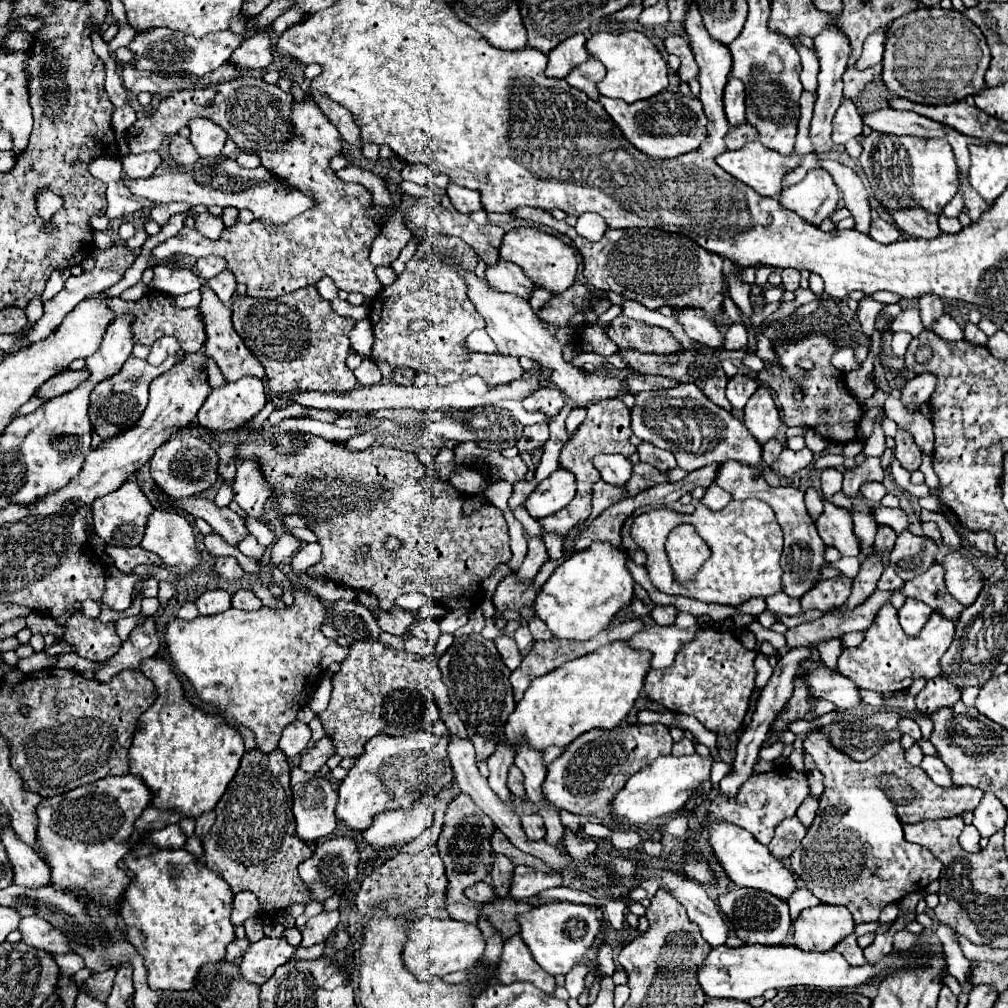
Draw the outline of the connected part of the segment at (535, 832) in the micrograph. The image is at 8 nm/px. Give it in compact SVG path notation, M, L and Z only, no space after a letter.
M536 813L522 815L522 829L524 829L526 837L530 837L532 841L540 841L546 835L546 829L542 825L542 817L538 817Z

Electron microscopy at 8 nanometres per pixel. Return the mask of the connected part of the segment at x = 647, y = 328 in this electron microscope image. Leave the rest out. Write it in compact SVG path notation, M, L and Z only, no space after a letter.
M622 315L610 323L608 337L618 345L618 349L634 347L642 353L676 353L680 349L680 343L672 337L670 331Z

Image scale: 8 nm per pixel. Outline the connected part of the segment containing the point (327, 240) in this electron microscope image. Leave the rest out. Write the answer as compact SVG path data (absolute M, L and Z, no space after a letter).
M306 99L304 103L296 103L292 121L294 121L294 133L296 133L294 139L288 141L278 151L262 151L258 155L260 155L262 167L270 169L274 177L282 181L282 185L290 183L290 189L302 189L304 193L310 193L310 197L314 197L314 209L308 209L306 213L300 213L298 217L290 219L286 225L282 225L282 229L274 229L274 225L262 225L262 221L258 219L254 219L252 223L238 223L224 229L220 239L216 241L200 235L196 229L182 227L174 237L170 237L168 241L152 249L152 255L158 261L168 259L170 255L190 255L196 259L208 257L208 255L220 255L226 259L228 269L236 275L236 281L248 287L250 297L280 297L300 287L314 285L322 277L330 277L338 289L358 291L366 297L374 297L382 289L382 283L378 281L374 273L374 265L368 259L370 245L380 235L380 225L368 215L368 209L372 205L372 193L358 183L340 181L334 175L334 171L328 167L332 157L342 149L342 141L340 141L338 129L330 125L328 117L322 113L322 109L318 109L318 105L314 105L310 99Z

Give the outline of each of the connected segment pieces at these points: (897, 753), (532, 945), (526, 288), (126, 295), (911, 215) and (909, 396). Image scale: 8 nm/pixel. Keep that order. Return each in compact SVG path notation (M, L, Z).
M812 731L804 749L812 755L818 771L824 775L824 793L820 795L820 805L814 823L810 825L800 847L792 853L792 871L806 883L822 903L844 905L854 915L854 923L878 921L880 911L888 903L898 903L912 891L922 891L940 875L940 861L930 853L930 849L908 843L904 839L902 827L906 823L918 823L922 819L940 819L950 815L962 815L974 811L982 799L982 789L978 787L938 787L922 767L914 767L904 759L904 749L898 741L892 741L872 755L868 761L858 763L846 757L842 751L830 747L830 741L820 733Z
M550 901L544 905L538 905L526 915L520 915L520 935L528 949L532 951L532 957L536 963L546 969L552 975L570 973L590 951L592 941L600 929L600 909L592 905L578 905L570 901Z
M498 261L496 267L488 267L486 279L500 293L514 293L518 297L526 297L526 301L530 301L530 295L536 289L536 285L526 277L526 273L522 273L518 265L508 261Z
M140 281L140 283L136 283L134 287L128 287L126 291L122 291L122 293L120 293L120 299L124 299L124 301L138 301L146 291L148 291L148 287Z
M906 209L892 213L898 229L902 229L910 237L922 237L922 239L934 239L942 231L938 227L938 215L930 215L922 209Z
M922 373L922 375L916 375L914 379L910 379L906 385L904 385L904 397L902 397L902 403L908 405L912 401L918 401L918 403L924 403L932 397L936 389L936 377L930 375L930 373Z

